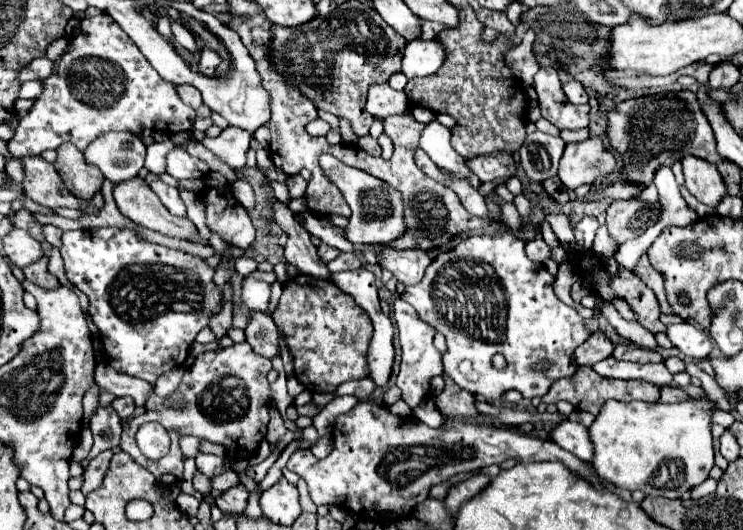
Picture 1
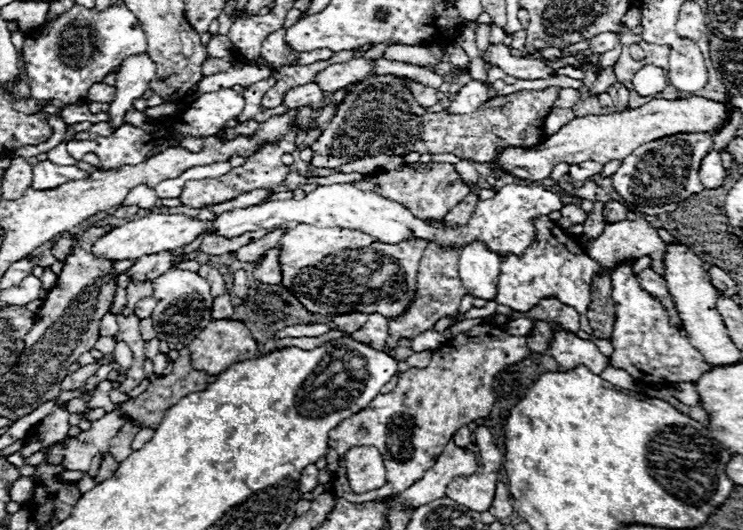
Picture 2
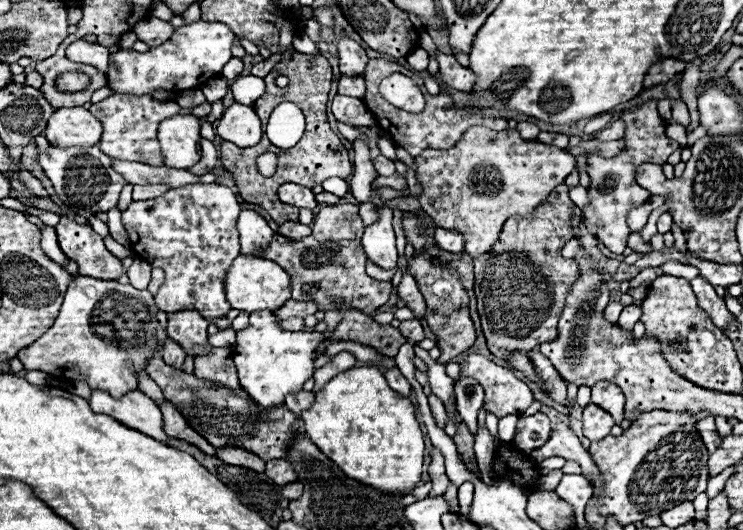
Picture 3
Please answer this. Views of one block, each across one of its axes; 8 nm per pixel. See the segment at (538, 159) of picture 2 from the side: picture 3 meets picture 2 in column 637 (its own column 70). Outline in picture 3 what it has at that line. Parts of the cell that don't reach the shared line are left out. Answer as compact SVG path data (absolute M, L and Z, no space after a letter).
M60 108L44 130L48 142L58 148L92 148L102 136L102 124L86 108Z

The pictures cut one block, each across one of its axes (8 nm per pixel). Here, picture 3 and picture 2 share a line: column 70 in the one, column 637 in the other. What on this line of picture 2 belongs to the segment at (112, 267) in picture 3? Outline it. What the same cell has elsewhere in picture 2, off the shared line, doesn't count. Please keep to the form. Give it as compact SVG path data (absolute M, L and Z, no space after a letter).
M638 218L634 222L618 222L618 224L606 224L604 232L600 238L592 240L592 242L584 242L586 254L594 256L594 260L598 260L598 264L606 266L608 270L614 270L618 264L628 262L628 260L638 260L642 256L650 256L650 268L664 276L666 274L666 264L664 264L664 256L666 256L666 242L660 238L658 230L654 226L650 226L644 218Z

